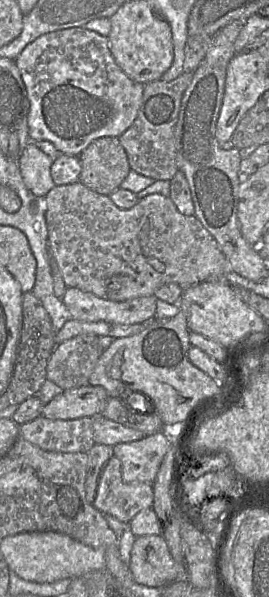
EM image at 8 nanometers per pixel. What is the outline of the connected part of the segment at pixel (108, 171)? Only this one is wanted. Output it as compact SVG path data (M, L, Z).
M119 137L94 140L80 155L81 173L78 181L87 188L109 196L127 177L130 166Z

